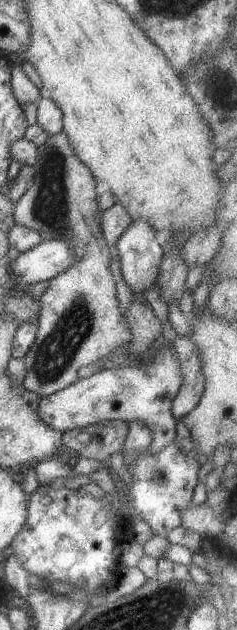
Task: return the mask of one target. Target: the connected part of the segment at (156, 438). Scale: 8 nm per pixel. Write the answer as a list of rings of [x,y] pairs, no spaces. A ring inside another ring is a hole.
[[[164,342],[157,345],[153,356],[141,360],[131,357],[131,363],[119,368],[97,371],[87,378],[80,378],[63,390],[42,397],[39,418],[59,432],[105,421],[120,420],[128,424],[143,421],[152,428],[150,452],[157,454],[177,438],[176,416],[172,413],[172,400],[182,381],[179,359]]]

